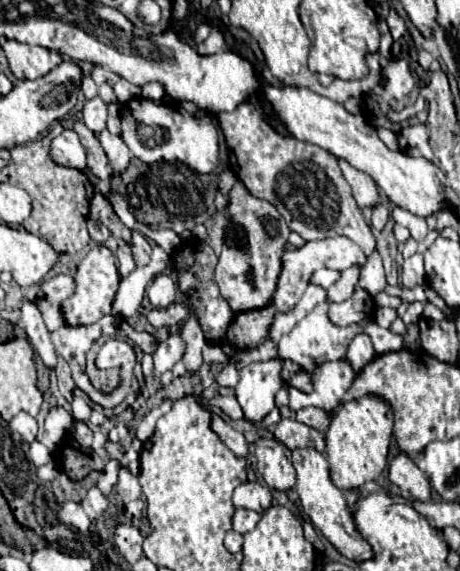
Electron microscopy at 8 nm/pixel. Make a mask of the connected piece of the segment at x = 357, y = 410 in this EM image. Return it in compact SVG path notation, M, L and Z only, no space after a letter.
M365 395L361 399L345 401L341 409L333 415L327 441L327 461L331 471L331 481L343 491L363 487L377 479L387 467L387 449L390 449L393 433L393 411L385 399L377 395Z

